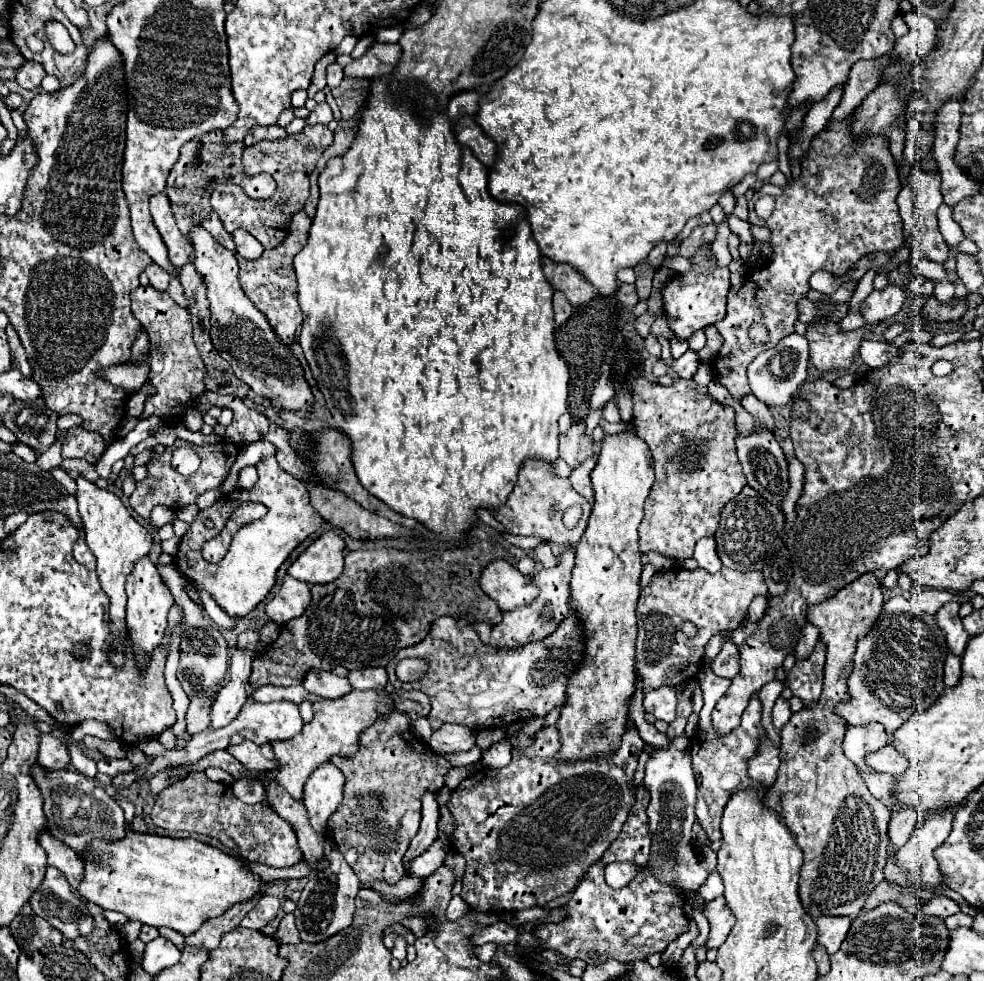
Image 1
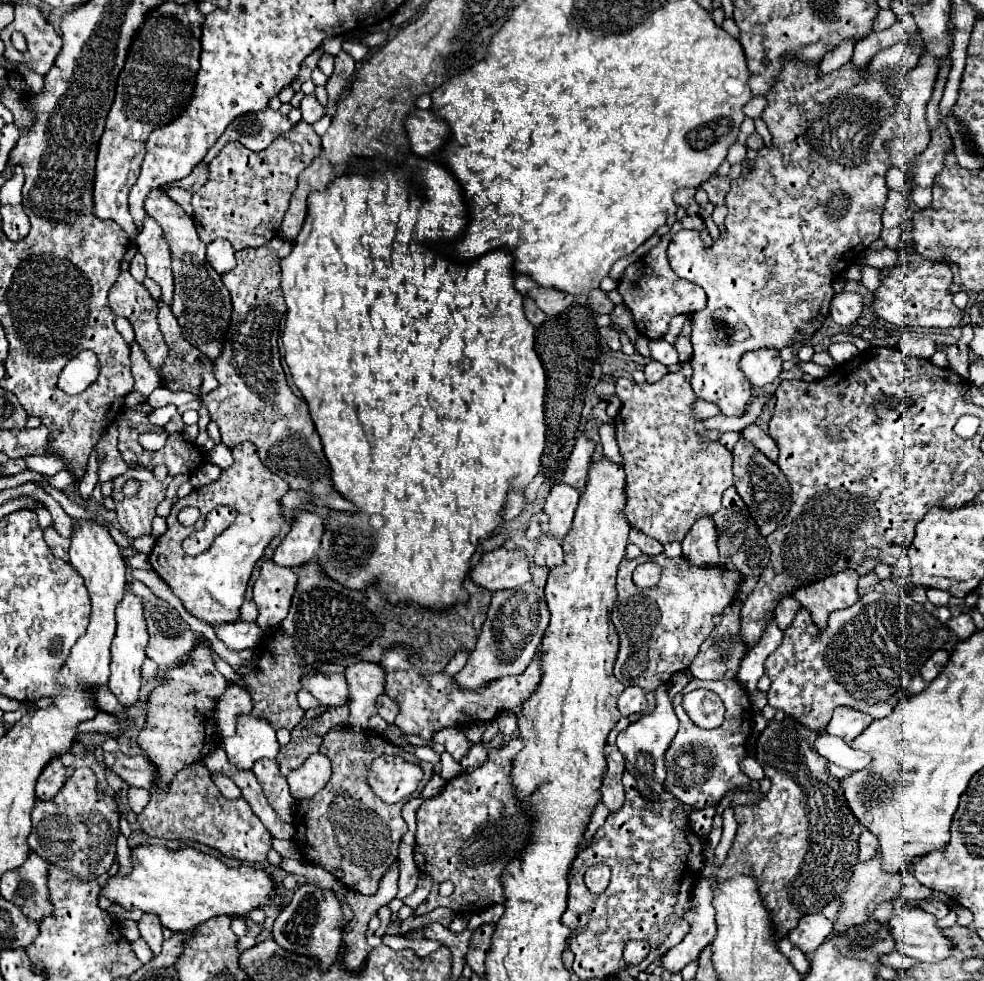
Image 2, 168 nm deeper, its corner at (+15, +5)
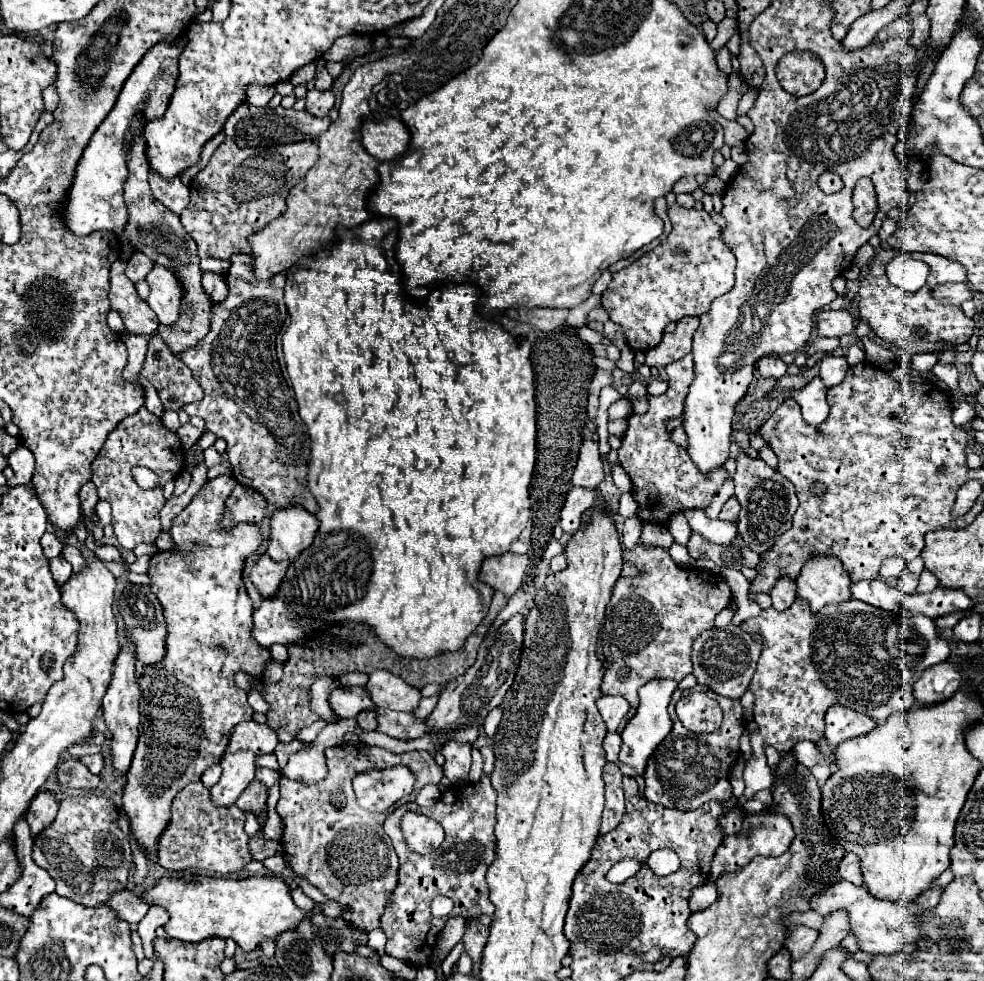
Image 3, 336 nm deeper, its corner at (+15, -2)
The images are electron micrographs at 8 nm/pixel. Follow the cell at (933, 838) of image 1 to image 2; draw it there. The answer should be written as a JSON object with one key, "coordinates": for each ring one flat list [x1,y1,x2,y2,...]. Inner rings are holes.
{"coordinates":[[876,855,868,863,858,863,854,867,854,875,848,881,846,891,842,895,838,895,838,899,840,899,840,911,838,911,838,919,834,921,834,933,832,935,842,935,850,927,864,923,870,917,870,913,878,907,878,903,888,901,888,899,892,899,896,895,902,895,910,903,916,903,920,899,930,899,934,895,934,891,928,889,928,887,924,887,924,885,920,885,914,879,912,873,906,873,906,875,900,875,900,873,890,873,888,875,888,873,884,873,882,871,882,863,880,863,880,855]]}

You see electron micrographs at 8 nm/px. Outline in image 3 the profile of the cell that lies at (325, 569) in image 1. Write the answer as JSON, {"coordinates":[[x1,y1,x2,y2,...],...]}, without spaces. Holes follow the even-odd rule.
{"coordinates":[[292,506,274,512,270,526,272,532,268,556,274,562,292,562,314,542,318,532,318,518,300,506]]}

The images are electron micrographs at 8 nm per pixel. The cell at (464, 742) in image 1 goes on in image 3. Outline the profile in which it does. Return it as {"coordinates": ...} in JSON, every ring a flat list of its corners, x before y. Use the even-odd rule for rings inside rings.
{"coordinates":[[448,742,448,744,442,748,442,754,444,754,444,758,446,758,446,762,444,762,444,776,446,776,452,784,468,782,468,772,470,772,470,764,472,764,470,744]]}

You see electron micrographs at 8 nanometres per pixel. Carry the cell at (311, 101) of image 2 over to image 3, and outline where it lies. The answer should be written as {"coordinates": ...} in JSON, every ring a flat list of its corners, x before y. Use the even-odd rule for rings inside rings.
{"coordinates":[[310,90,306,94,306,112,310,116,316,116,316,118,326,118,328,112,334,108,334,94,328,90,328,92,320,92,320,90]]}

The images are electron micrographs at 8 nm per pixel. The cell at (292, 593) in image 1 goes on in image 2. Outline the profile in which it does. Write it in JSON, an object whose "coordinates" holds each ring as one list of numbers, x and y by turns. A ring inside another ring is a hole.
{"coordinates":[[264,561,260,577,254,583,254,601,260,609,258,625,264,631,276,631,288,615,290,599,296,587,296,573,290,567,280,567,274,561]]}

